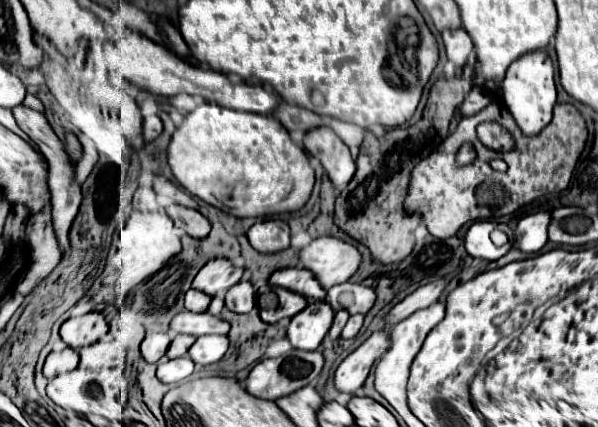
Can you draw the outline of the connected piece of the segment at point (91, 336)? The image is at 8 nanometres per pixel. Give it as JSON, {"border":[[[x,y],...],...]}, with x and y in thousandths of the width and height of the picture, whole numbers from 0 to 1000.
{"border":[[[147,731],[140,740],[114,745],[100,768],[104,796],[124,820],[164,801],[177,778],[181,759],[167,731]]]}

